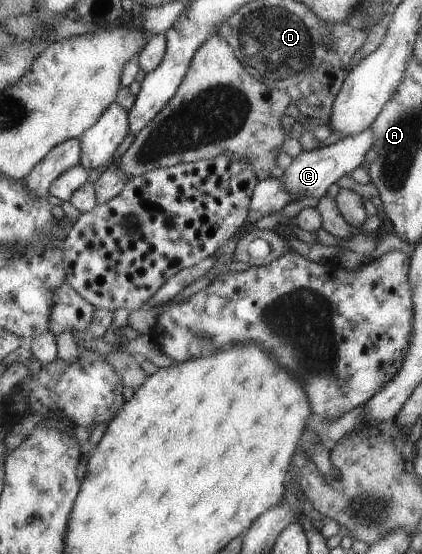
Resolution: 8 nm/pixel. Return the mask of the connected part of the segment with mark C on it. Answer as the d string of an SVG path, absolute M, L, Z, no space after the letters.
M368 127L366 131L358 135L342 138L335 144L320 149L316 148L293 158L291 164L284 169L284 175L281 179L286 184L287 190L290 190L295 197L295 200L300 200L303 197L321 199L326 195L326 191L330 189L330 185L345 182L348 175L356 167L362 165L362 161L366 157L366 151L373 146L373 143L373 131Z

